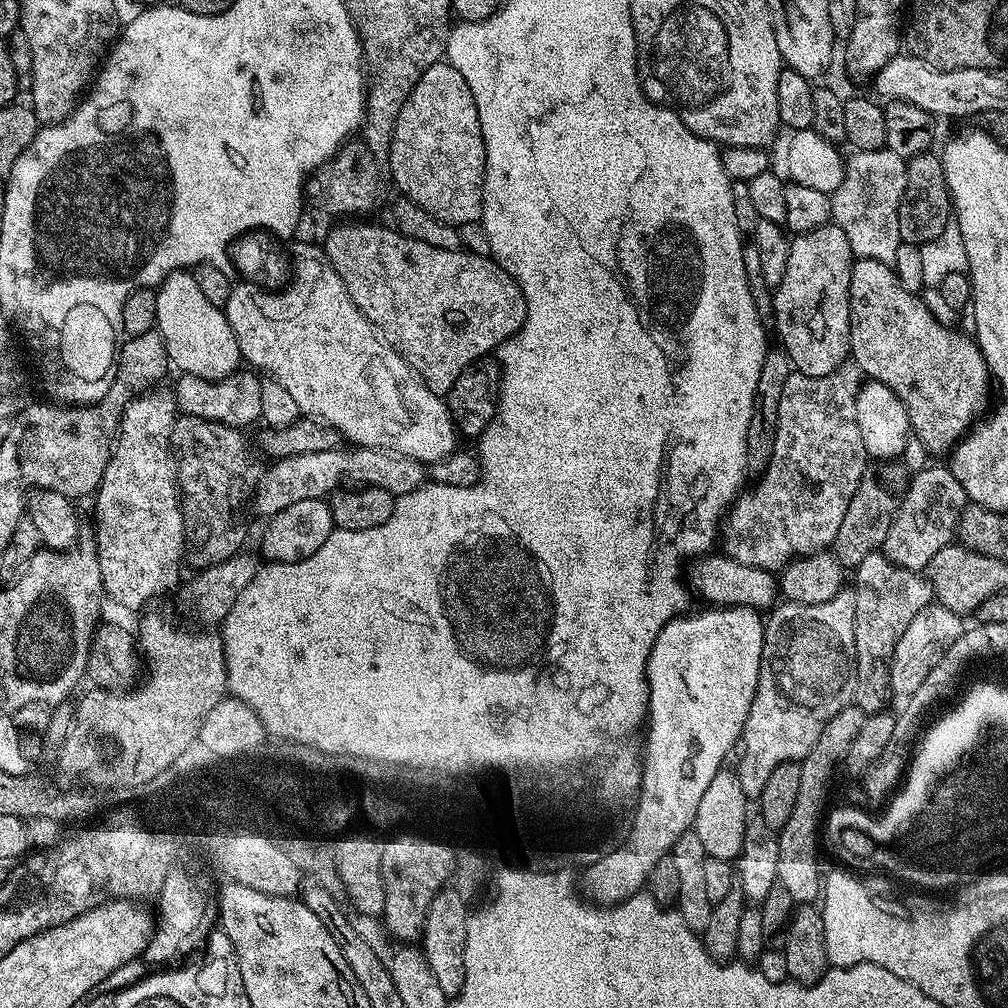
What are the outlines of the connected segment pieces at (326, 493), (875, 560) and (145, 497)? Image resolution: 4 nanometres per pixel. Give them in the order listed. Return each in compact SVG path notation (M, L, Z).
M341 446L334 450L318 450L318 454L307 452L287 456L285 460L276 460L273 465L273 468L269 467L260 477L260 485L256 487L254 497L256 512L263 518L277 516L282 510L286 510L286 506L294 506L294 502L331 497L343 485L340 483L347 476L357 485L381 488L397 498L410 494L426 482L426 468L419 460L381 448Z
M883 551L871 552L862 558L862 562L854 570L856 584L854 583L854 650L856 651L856 694L855 707L864 713L885 711L887 700L890 700L888 686L888 669L890 667L891 653L896 648L896 640L904 633L910 624L910 618L918 614L928 604L933 603L932 587L920 572L912 572L908 568L890 562Z
M157 386L137 397L135 397L126 407L124 408L124 413L122 414L122 418L120 419L120 426L116 429L116 439L112 445L112 453L110 454L110 458L108 459L108 465L106 466L106 470L102 474L102 478L100 479L100 486L96 489L94 493L94 501L96 500L96 536L94 535L94 543L96 545L96 557L98 558L98 562L100 563L100 573L102 574L102 582L104 583L104 594L105 597L110 598L111 603L112 600L116 604L121 604L124 608L140 608L143 609L145 606L143 604L148 604L152 599L155 598L156 595L159 594L160 591L163 590L164 587L167 586L168 583L172 580L172 575L176 572L176 567L180 564L180 555L185 555L186 552L186 541L184 538L184 516L180 513L180 490L178 487L178 481L176 479L176 461L172 454L172 427L174 426L174 422L176 421L176 417L178 415L178 409L176 406L176 394L175 391L171 387L164 388L165 386Z

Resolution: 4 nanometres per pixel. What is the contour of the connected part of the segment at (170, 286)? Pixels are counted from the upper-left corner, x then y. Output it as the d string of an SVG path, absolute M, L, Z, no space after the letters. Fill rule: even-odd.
M191 271L171 272L155 289L158 302L155 331L159 332L166 346L169 365L177 373L185 376L197 376L207 380L221 380L241 367L242 357L238 340L234 338L234 330L230 330L230 322L224 317L221 305L209 302L202 294L198 282L194 282Z

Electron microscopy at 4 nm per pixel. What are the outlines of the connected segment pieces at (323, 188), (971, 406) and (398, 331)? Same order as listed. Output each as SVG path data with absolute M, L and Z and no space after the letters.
M353 138L343 144L327 164L321 164L317 172L307 177L304 185L307 203L328 216L340 216L336 218L356 218L359 212L372 212L380 200L379 167L381 165L363 139Z
M853 259L852 269L850 270L850 353L851 359L856 359L856 364L865 372L868 380L880 380L886 386L890 386L890 390L894 390L894 394L898 394L898 398L902 402L902 406L906 406L906 414L908 415L908 426L911 435L922 442L922 446L929 454L935 452L951 453L955 443L976 423L977 419L985 415L988 404L988 380L990 384L990 373L988 371L988 363L984 361L982 350L977 346L975 339L971 335L963 336L960 332L948 328L947 323L938 322L936 317L928 310L928 305L917 293L907 292L900 284L900 279L896 277L893 265L883 264L877 260L857 260Z
M360 222L337 223L340 225L337 228L330 229L328 237L323 237L322 247L325 254L328 255L328 261L332 263L334 270L338 270L338 274L342 278L342 282L346 286L350 298L354 298L358 310L362 310L362 314L366 314L369 322L376 325L381 337L387 340L399 352L400 357L414 369L417 376L423 380L424 385L434 394L447 397L450 386L454 386L454 378L458 378L458 374L462 374L462 370L466 370L466 366L470 366L474 361L495 353L496 349L509 336L520 331L520 327L524 324L524 318L526 316L526 300L522 294L522 290L518 286L518 282L502 265L496 263L491 255L479 256L467 250L442 250L438 246L426 246L426 242L418 242L414 238L403 236L402 233L396 231L395 227L392 226L379 228L376 224L356 223Z

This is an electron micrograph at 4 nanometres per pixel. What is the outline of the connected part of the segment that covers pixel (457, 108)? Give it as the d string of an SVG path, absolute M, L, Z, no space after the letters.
M441 62L430 66L430 70L426 70L422 74L422 78L418 78L418 82L414 82L414 90L410 90L410 94L406 98L406 102L402 102L402 110L398 110L398 118L394 122L394 134L392 141L388 147L388 158L386 168L392 171L392 180L396 183L396 188L400 191L401 197L407 198L410 202L414 202L418 206L422 206L422 210L426 210L426 214L430 214L434 218L438 218L443 224L451 224L459 226L462 224L475 224L483 217L484 214L484 139L482 138L482 126L478 122L478 110L474 106L474 98L470 94L470 90L466 86L466 82L462 78L462 74L458 70L454 70L454 66L447 62Z

